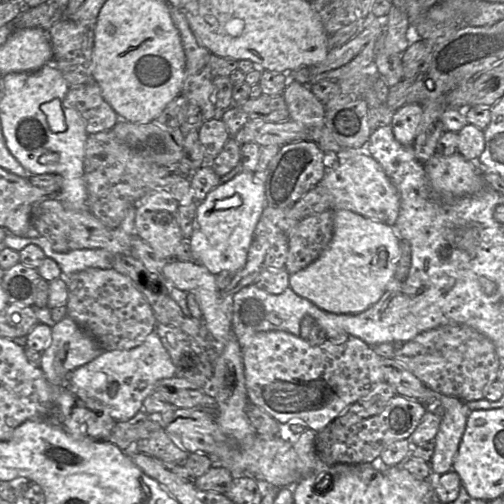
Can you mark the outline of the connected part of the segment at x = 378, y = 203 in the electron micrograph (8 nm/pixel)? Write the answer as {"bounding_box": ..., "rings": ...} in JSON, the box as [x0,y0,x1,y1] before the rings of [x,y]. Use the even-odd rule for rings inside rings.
{"bounding_box":[318,149,399,226],"rings":[[[344,149],[338,153],[340,165],[335,169],[326,169],[318,185],[325,187],[332,196],[332,210],[345,209],[366,218],[394,226],[399,214],[399,194],[381,165],[365,149]]]}

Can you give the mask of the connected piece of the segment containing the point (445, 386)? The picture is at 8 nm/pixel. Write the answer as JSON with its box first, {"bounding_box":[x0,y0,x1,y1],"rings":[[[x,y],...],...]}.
{"bounding_box":[394,324,501,402],"rings":[[[462,324],[442,325],[395,346],[394,359],[426,386],[463,402],[484,399],[488,386],[497,379],[501,367],[493,343],[482,333]]]}

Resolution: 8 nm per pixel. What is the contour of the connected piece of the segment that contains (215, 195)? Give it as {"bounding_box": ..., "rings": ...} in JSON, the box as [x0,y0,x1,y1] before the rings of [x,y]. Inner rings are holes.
{"bounding_box":[189,171,266,275],"rings":[[[242,171],[228,182],[219,183],[203,201],[198,202],[193,232],[189,238],[195,262],[202,264],[213,275],[223,270],[239,271],[246,263],[256,225],[266,206],[265,183],[258,180],[253,172]]]}

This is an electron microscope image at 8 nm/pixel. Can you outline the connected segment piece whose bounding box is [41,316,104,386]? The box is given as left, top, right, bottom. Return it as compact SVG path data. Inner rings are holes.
M69 316L52 327L51 340L42 352L41 369L54 386L63 386L75 369L103 353L99 343Z

